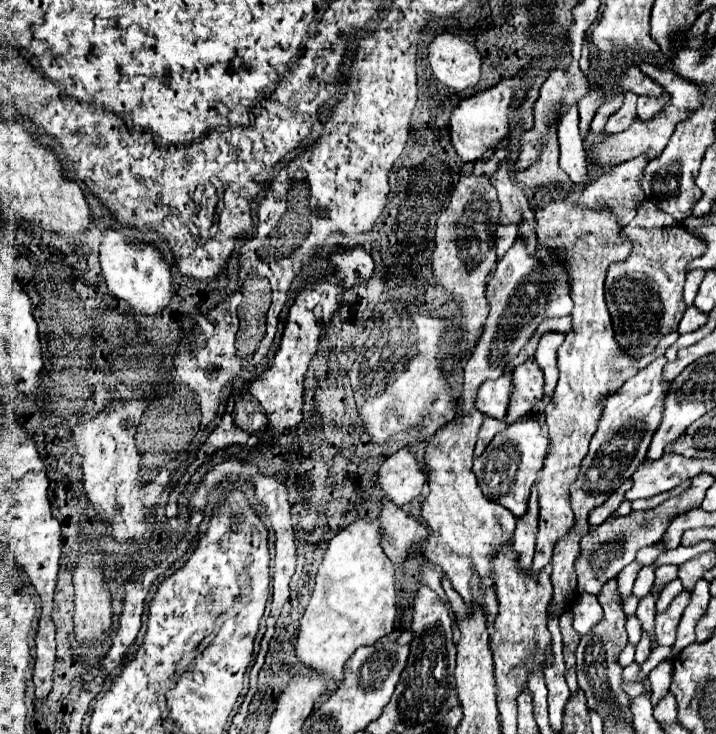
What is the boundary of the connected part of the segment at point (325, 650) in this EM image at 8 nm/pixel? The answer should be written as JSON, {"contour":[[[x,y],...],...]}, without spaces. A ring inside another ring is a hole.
{"contour":[[[356,520],[344,530],[340,530],[332,540],[324,554],[322,564],[318,566],[318,576],[314,584],[312,598],[306,606],[302,624],[300,624],[300,636],[296,642],[296,654],[298,658],[308,664],[310,668],[316,668],[318,672],[324,672],[330,680],[336,684],[342,682],[342,670],[352,652],[360,646],[370,646],[382,636],[390,634],[394,630],[396,622],[396,570],[394,564],[388,560],[388,556],[382,550],[382,528],[380,520]]]}

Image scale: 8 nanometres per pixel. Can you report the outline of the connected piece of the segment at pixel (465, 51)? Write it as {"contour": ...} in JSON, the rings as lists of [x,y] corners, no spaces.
{"contour":[[[438,34],[428,46],[428,58],[436,78],[454,90],[466,90],[480,78],[480,54],[458,36]]]}

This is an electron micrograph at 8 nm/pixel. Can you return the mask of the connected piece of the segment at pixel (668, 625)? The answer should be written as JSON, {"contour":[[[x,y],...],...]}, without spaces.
{"contour":[[[682,590],[674,602],[670,604],[670,608],[662,614],[656,614],[656,638],[658,644],[662,646],[672,646],[676,642],[676,630],[682,618],[684,608],[690,604],[690,592]]]}

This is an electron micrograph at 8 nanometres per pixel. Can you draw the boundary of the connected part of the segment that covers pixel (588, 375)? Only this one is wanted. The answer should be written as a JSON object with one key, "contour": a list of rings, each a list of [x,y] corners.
{"contour":[[[550,194],[544,198],[544,202],[534,212],[536,212],[536,222],[538,222],[536,226],[538,240],[546,244],[548,248],[556,250],[560,260],[564,260],[568,274],[570,274],[572,300],[574,300],[574,310],[570,314],[572,330],[566,334],[564,344],[558,348],[560,380],[544,410],[546,424],[548,424],[548,436],[550,436],[550,448],[548,448],[544,468],[538,478],[540,530],[536,538],[534,562],[530,568],[532,576],[538,576],[540,570],[550,564],[556,540],[560,540],[560,536],[572,530],[574,516],[572,516],[568,488],[580,472],[580,462],[586,456],[590,438],[598,428],[608,394],[614,394],[630,376],[646,368],[652,360],[663,356],[672,342],[678,338],[678,332],[670,332],[663,336],[652,354],[640,360],[634,360],[622,354],[614,340],[610,314],[604,302],[604,278],[606,278],[608,266],[618,260],[626,260],[626,256],[632,250],[632,242],[622,234],[616,214],[608,206],[586,208],[568,196],[554,200]]]}

